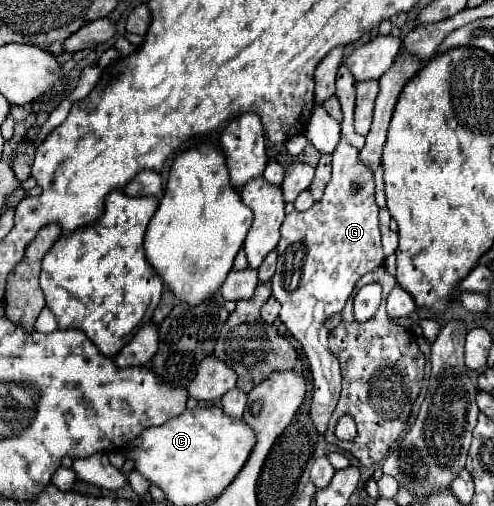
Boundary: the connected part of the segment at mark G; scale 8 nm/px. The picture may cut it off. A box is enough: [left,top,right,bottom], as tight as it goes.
[271,139,385,435]

